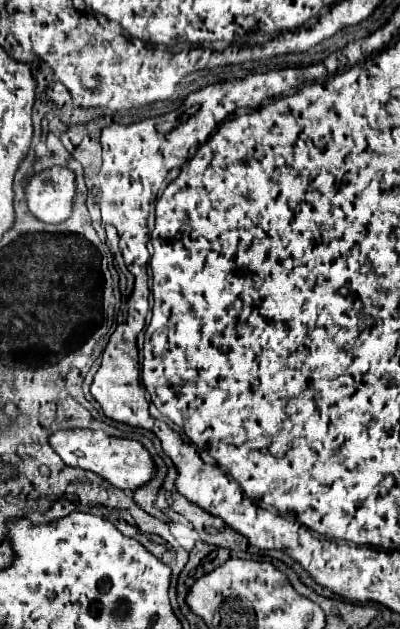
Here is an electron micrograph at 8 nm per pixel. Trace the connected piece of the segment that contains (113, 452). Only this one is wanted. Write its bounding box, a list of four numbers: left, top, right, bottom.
[49,429,155,491]

